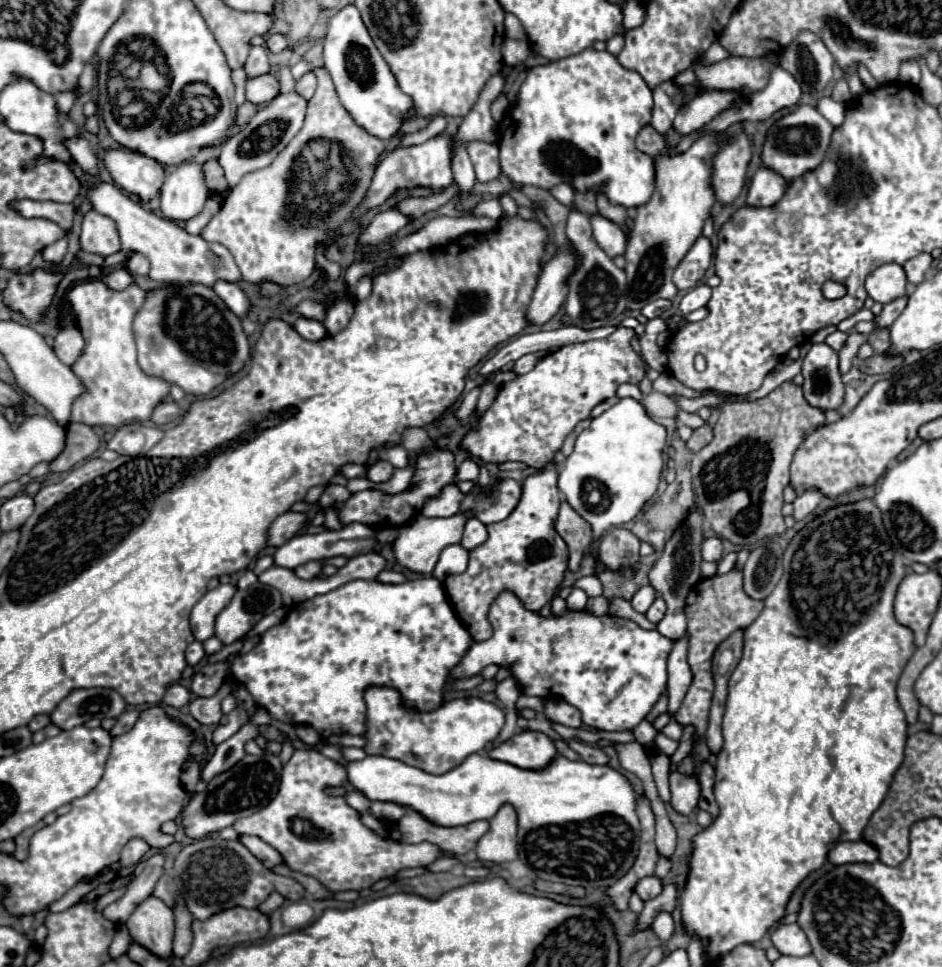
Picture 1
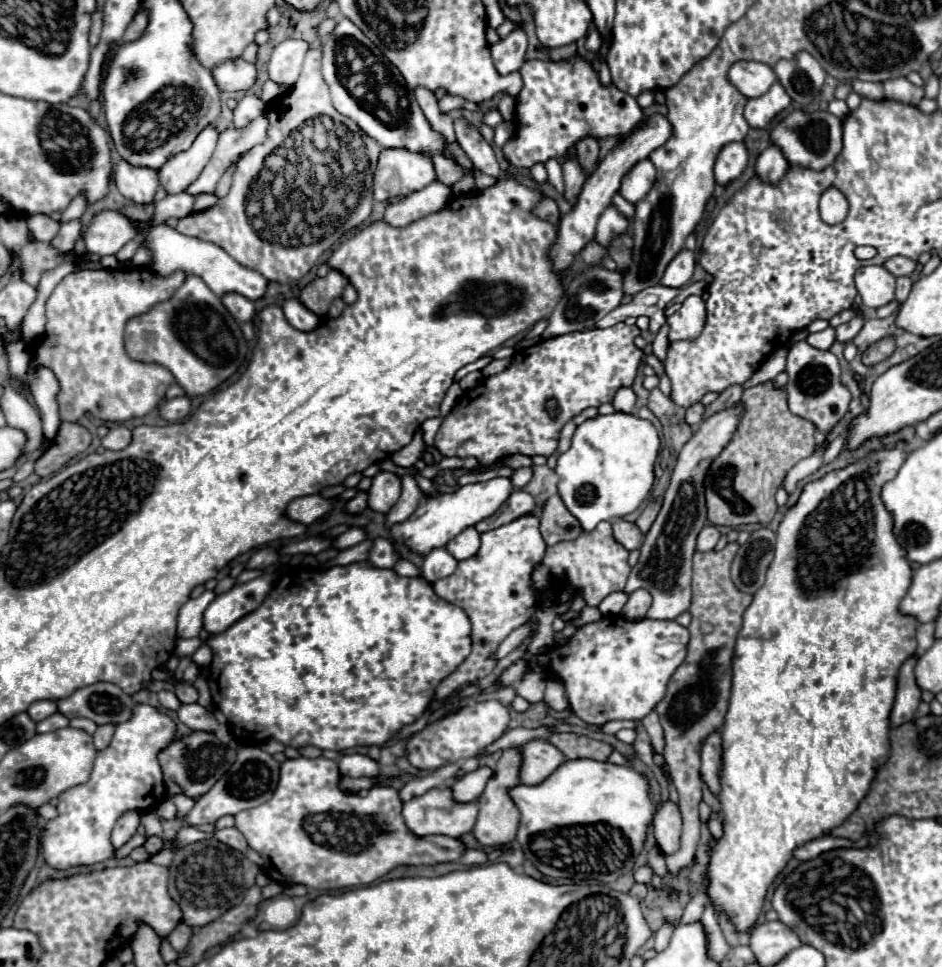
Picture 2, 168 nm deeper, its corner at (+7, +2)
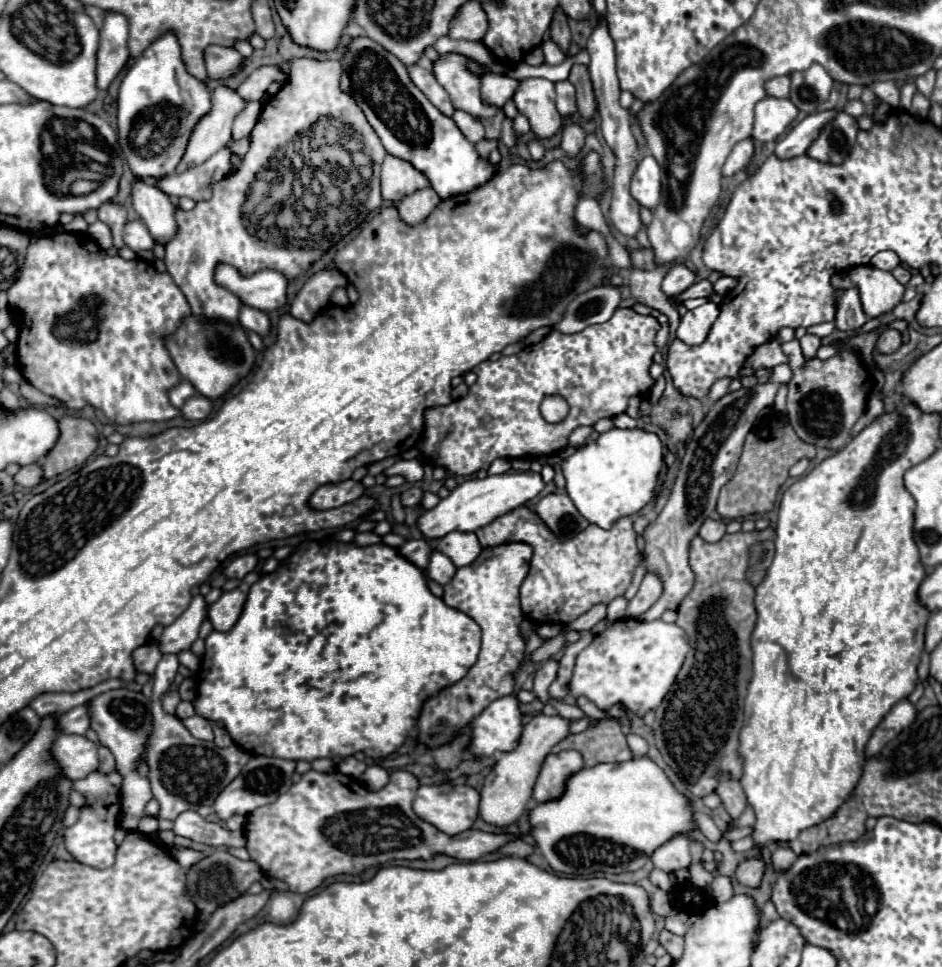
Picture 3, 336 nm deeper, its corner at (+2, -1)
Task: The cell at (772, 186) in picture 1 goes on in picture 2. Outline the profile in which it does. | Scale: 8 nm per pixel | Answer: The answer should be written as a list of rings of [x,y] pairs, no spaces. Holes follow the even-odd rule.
[[[771,145],[767,147],[759,159],[757,159],[757,165],[755,165],[755,173],[763,179],[763,181],[769,181],[769,183],[777,183],[785,171],[789,169],[789,163],[783,155],[783,151],[777,147],[777,145]]]

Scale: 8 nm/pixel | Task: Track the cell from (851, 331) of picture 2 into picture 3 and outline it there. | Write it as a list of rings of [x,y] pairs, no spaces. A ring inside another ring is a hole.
[[[856,288],[846,290],[838,300],[836,310],[836,328],[844,332],[858,332],[868,322],[868,316],[862,308],[860,296]]]

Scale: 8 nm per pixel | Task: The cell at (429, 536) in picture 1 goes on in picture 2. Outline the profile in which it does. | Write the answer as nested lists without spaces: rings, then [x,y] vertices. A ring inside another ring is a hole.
[[[495,477],[485,483],[471,483],[463,485],[453,493],[439,493],[433,497],[425,497],[423,503],[417,507],[417,511],[403,523],[395,525],[391,529],[391,535],[399,541],[403,541],[409,549],[419,551],[427,555],[435,547],[445,547],[455,535],[459,535],[463,529],[477,525],[481,519],[491,517],[515,491],[509,477]]]

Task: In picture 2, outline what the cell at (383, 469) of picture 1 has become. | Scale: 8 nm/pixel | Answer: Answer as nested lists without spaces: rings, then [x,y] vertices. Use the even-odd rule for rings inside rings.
[[[381,471],[373,477],[369,489],[369,507],[379,513],[387,513],[401,495],[401,479],[395,473]]]

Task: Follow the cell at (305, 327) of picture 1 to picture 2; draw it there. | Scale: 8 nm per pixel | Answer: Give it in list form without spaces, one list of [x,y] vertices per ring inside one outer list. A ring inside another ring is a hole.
[[[287,299],[283,305],[283,313],[287,321],[299,331],[313,331],[319,325],[319,317],[311,313],[299,299]]]

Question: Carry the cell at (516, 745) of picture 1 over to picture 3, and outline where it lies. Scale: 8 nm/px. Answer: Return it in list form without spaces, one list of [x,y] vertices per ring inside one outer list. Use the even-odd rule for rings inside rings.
[[[574,750],[546,756],[542,770],[538,774],[538,780],[534,784],[534,800],[546,802],[546,800],[558,798],[564,790],[566,778],[578,772],[582,766],[584,766],[582,756]]]

